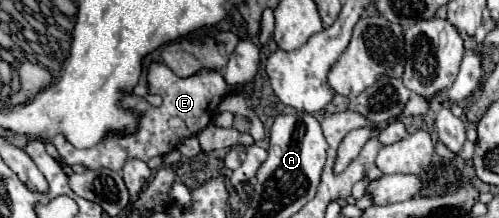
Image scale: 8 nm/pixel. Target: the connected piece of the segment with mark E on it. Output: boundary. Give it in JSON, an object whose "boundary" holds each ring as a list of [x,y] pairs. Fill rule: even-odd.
{"boundary":[[[152,62],[148,66],[148,94],[162,96],[162,106],[152,106],[146,98],[138,98],[136,94],[120,94],[120,106],[124,110],[130,110],[138,116],[138,128],[134,134],[106,134],[96,146],[92,148],[76,148],[72,146],[64,136],[54,136],[52,144],[56,146],[58,154],[66,160],[66,164],[82,164],[86,168],[108,168],[114,172],[120,172],[126,158],[142,158],[144,162],[154,156],[164,156],[172,152],[178,144],[178,140],[198,134],[202,128],[206,128],[212,120],[214,110],[220,106],[220,102],[232,94],[232,92],[252,92],[254,82],[244,82],[238,86],[230,86],[220,70],[200,68],[196,74],[188,78],[176,76],[166,64]]]}

